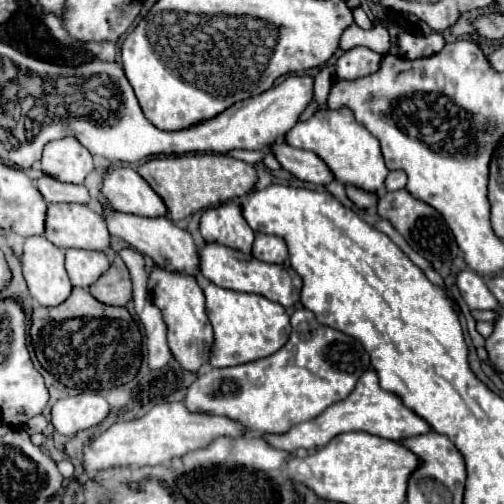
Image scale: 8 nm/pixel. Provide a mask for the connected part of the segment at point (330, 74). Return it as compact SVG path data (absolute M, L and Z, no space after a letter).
M323 66L314 78L314 95L313 102L319 103L319 107L323 107L327 103L327 95L331 91L331 85L334 83L335 66Z

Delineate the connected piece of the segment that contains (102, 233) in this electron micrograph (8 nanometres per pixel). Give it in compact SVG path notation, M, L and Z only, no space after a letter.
M79 203L47 205L43 235L61 249L77 247L77 249L105 251L111 255L109 231L105 219L89 205Z

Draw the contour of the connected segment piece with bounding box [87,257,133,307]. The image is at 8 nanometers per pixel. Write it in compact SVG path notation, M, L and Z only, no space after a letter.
M115 257L111 267L87 291L105 305L125 305L133 297L133 287L123 259Z

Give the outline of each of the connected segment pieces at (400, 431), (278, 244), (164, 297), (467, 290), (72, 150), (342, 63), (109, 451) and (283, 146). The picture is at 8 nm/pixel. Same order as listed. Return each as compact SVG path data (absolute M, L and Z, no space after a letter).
M365 371L359 377L355 389L351 391L351 395L347 399L333 403L319 417L315 417L311 421L305 421L305 423L299 423L299 425L295 425L291 431L287 431L283 435L265 435L265 439L267 439L267 443L271 447L285 449L285 451L293 453L299 447L303 447L303 449L323 447L335 435L349 433L349 431L363 431L363 433L371 433L371 435L395 441L395 439L403 439L403 437L413 437L413 435L429 433L431 425L425 419L421 419L417 413L413 413L409 407L405 407L399 395L383 391L375 371Z
M257 233L255 243L253 243L253 257L259 261L265 261L265 263L285 263L289 253L287 253L287 245L281 237Z
M151 269L149 271L149 283L147 283L153 303L163 313L163 321L167 325L167 343L173 353L173 357L181 363L187 371L197 371L203 363L209 359L209 347L213 341L213 329L205 313L205 295L193 275L185 273L173 273L167 269Z
M463 269L457 275L455 283L457 283L459 293L461 293L461 297L469 309L491 309L491 311L495 311L499 307L497 299L491 295L491 291L485 285L485 279L479 277L475 271Z
M61 137L45 145L41 169L63 183L83 183L93 171L93 157L75 137Z
M367 47L349 49L337 59L337 77L347 79L347 81L367 77L379 69L381 59L383 59L381 53L375 53Z
M161 403L155 405L149 413L133 421L113 423L99 437L91 439L83 447L83 471L95 473L109 467L143 467L143 465L159 465L167 463L173 457L181 457L189 451L201 449L209 445L217 437L239 437L243 427L229 419L205 413L191 413L183 403Z
M285 141L279 145L273 145L271 151L277 157L277 161L281 163L281 167L287 169L289 173L293 173L301 181L307 181L313 185L329 185L335 179L331 169L327 167L327 163L311 151L289 147Z

